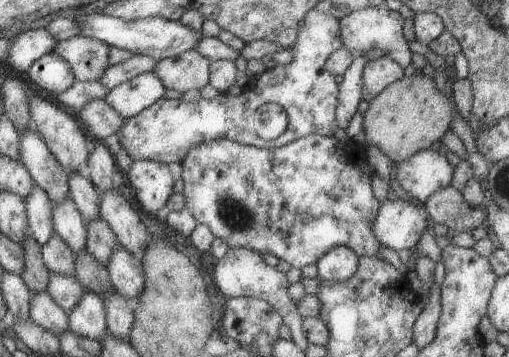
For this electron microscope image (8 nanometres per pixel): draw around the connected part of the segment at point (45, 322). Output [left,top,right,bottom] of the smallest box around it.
[29,292,69,336]

